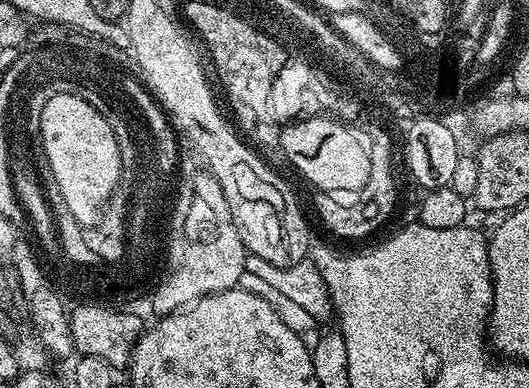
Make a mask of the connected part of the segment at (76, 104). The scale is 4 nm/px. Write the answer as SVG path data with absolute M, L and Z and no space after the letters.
M58 90L47 105L43 106L40 150L49 162L49 171L53 174L53 183L75 222L87 228L99 218L104 203L110 196L110 188L119 181L121 175L120 149L112 125L97 112L83 97L69 95L65 90Z

